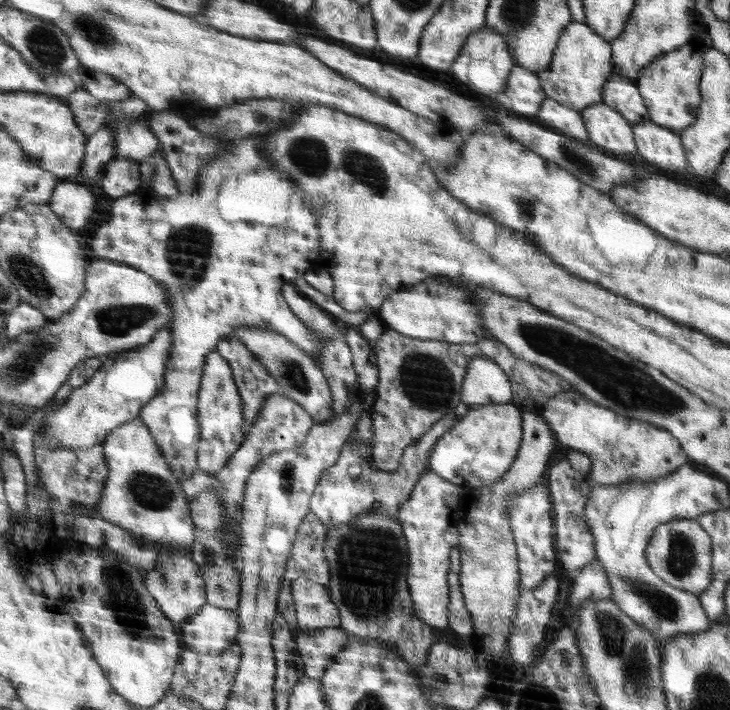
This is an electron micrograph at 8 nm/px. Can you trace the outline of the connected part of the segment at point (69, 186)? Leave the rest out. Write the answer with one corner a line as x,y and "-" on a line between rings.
64,180
58,185
50,202
54,212
57,212
66,224
80,234
84,234
84,230
92,224
98,204
98,195
88,186
86,183

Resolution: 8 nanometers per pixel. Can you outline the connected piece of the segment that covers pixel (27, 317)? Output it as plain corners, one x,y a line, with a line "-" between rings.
22,300
17,309
6,315
6,319
7,330
5,336
9,336
10,339
18,339
18,335
40,329
40,327
44,327
51,322
45,312
26,300

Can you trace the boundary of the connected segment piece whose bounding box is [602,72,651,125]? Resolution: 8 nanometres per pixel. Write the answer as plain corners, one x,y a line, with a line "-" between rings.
615,72
610,76
610,82
606,82
602,103
622,113
630,124
651,120
644,97
638,94
636,81
623,77
621,73

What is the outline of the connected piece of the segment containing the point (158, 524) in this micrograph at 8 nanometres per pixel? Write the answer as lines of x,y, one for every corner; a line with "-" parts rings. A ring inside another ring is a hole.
141,418
123,424
110,434
104,446
110,476
99,506
102,517
153,541
190,546
197,531
191,520
190,500
149,425

